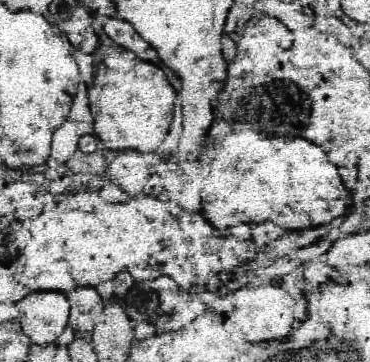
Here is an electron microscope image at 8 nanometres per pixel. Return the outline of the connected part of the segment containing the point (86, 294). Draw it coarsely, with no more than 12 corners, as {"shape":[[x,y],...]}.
{"shape":[[91,286],[67,292],[69,324],[89,332],[103,306]]}

